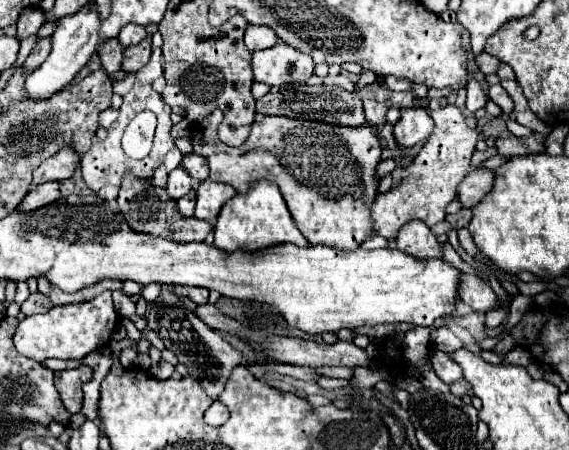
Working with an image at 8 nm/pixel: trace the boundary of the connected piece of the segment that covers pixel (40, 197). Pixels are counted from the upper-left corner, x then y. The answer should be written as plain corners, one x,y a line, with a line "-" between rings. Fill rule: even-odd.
43,183
43,185
35,185
29,195
25,195
25,199
19,203
17,211
35,211
39,207
45,207
53,201
57,201
59,195
59,183

